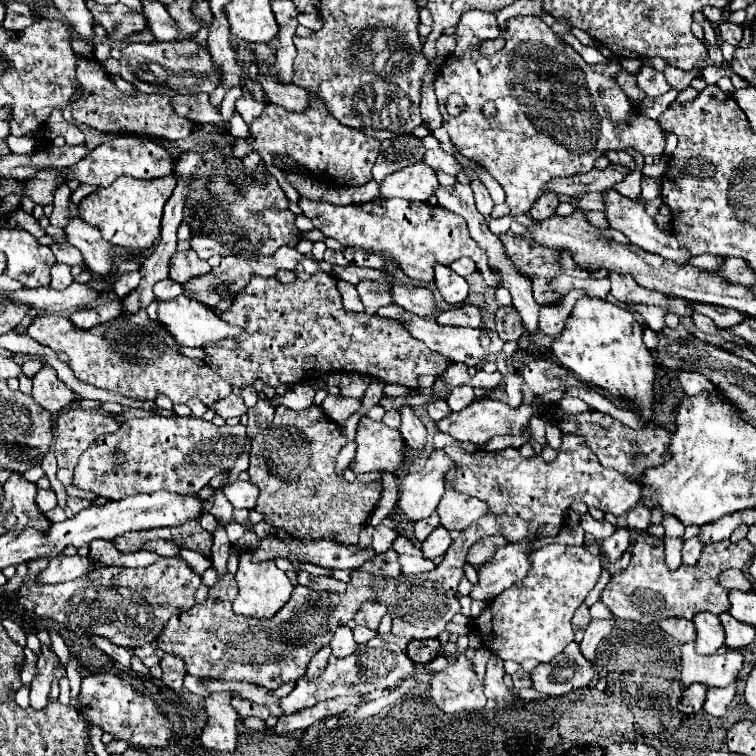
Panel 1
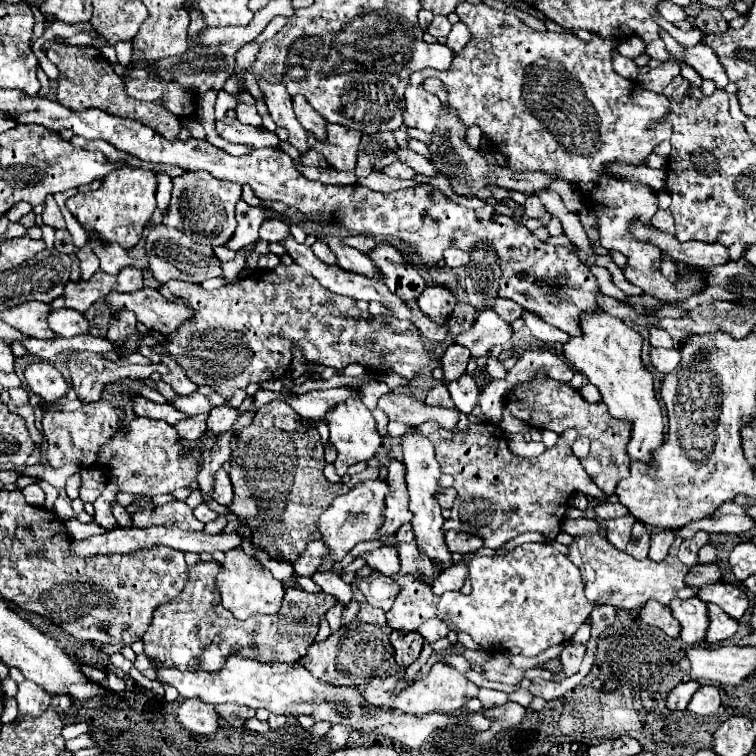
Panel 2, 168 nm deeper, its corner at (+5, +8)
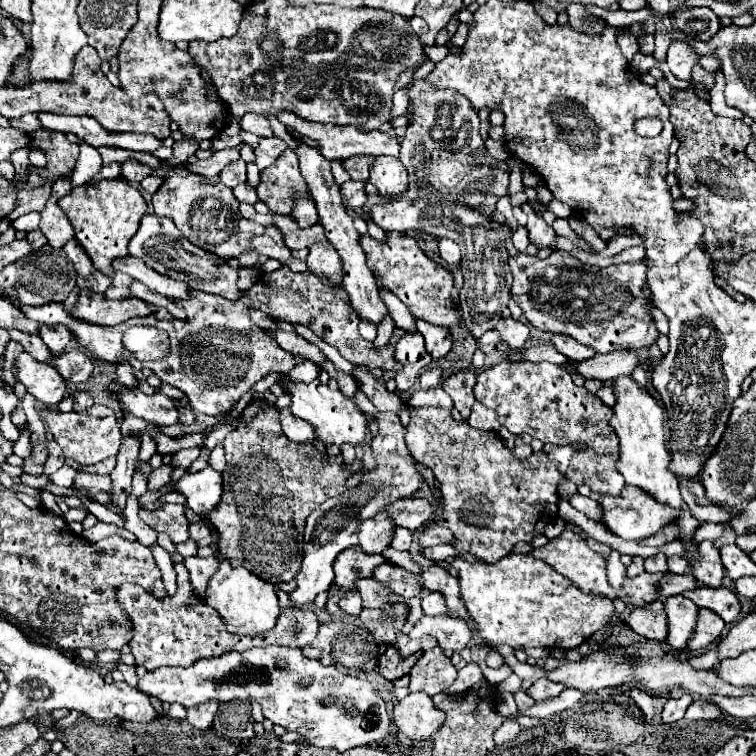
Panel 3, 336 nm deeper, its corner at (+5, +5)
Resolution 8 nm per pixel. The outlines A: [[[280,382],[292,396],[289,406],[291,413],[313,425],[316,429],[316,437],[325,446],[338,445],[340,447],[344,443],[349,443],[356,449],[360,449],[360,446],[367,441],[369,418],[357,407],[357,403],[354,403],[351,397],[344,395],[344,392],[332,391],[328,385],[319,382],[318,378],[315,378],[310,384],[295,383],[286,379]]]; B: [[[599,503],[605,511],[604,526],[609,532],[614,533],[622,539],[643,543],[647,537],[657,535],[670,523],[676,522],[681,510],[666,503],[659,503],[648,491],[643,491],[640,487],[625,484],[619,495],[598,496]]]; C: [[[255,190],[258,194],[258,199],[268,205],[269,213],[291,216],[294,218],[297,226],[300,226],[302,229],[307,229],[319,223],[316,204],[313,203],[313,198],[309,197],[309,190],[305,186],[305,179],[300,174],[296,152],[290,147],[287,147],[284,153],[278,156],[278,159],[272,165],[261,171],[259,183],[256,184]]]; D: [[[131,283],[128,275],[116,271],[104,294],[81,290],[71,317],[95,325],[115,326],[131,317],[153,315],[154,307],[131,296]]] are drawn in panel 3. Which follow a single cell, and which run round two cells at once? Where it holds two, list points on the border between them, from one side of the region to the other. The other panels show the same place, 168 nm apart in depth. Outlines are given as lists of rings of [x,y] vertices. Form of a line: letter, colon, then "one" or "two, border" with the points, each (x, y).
A: one
B: one
C: two, border (308, 197), (302, 194), (297, 194), (294, 197), (295, 203), (291, 210), (291, 215)
D: two, border (103, 294), (105, 298), (110, 299), (130, 296)

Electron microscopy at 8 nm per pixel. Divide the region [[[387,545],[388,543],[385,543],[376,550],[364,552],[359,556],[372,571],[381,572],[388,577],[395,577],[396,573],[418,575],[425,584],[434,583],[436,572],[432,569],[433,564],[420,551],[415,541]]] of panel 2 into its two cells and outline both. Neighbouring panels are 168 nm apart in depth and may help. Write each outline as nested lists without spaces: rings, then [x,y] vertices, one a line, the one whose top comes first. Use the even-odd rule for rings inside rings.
[[[416,542],[397,543],[397,554],[400,560],[399,573],[401,575],[418,575],[425,584],[434,583],[436,572],[432,569],[433,564],[423,552],[420,551]]]
[[[388,543],[381,547],[372,550],[372,552],[364,552],[359,556],[363,558],[366,565],[375,572],[381,572],[386,576],[395,577],[399,573],[400,560],[397,554],[396,544],[391,543],[392,546],[387,546]]]

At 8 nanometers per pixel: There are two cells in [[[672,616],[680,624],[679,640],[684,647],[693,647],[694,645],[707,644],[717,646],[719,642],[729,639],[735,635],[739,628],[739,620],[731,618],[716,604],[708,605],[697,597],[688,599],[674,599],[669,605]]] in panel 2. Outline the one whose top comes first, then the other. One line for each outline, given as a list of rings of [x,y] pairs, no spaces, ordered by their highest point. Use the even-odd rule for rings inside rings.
[[[697,597],[674,599],[669,605],[680,624],[679,640],[684,647],[704,644],[708,628],[707,604]]]
[[[716,604],[707,605],[709,624],[706,630],[704,644],[717,646],[719,642],[729,639],[735,635],[739,628],[739,620],[731,618]]]

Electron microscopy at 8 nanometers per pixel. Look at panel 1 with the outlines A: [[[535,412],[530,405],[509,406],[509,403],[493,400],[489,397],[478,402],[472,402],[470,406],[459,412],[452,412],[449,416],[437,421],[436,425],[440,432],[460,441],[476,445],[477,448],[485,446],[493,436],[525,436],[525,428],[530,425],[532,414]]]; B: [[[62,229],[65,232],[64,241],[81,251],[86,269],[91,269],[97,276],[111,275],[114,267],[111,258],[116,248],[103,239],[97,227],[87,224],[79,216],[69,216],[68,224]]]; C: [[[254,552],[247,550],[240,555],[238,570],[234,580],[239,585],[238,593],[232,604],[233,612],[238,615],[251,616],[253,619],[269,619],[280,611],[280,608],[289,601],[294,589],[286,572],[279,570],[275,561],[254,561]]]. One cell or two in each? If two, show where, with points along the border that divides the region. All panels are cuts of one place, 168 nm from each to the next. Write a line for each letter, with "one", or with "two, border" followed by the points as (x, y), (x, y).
A: one
B: one
C: one

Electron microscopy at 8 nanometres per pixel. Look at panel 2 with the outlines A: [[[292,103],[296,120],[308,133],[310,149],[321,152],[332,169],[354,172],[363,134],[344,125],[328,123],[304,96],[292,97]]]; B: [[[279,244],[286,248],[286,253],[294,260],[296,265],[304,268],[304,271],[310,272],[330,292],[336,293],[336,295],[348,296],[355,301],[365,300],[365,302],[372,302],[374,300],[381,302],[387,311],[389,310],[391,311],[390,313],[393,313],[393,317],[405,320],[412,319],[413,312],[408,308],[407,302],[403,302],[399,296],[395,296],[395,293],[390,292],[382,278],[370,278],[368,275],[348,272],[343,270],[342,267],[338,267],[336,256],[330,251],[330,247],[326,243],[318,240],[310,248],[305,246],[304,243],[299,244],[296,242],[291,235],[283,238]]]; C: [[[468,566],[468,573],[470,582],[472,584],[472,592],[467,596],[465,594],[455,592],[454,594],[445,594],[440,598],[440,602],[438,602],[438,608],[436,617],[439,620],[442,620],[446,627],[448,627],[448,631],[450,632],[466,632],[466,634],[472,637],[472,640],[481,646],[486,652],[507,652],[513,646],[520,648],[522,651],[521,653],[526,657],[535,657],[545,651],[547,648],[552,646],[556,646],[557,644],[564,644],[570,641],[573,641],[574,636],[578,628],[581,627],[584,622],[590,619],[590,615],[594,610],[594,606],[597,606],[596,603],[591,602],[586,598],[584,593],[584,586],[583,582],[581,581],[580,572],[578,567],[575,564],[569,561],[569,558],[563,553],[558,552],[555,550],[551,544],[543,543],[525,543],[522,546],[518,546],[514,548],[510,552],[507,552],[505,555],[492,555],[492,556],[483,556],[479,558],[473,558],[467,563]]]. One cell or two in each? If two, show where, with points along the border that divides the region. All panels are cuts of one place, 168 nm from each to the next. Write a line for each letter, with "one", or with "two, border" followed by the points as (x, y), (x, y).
A: two, border (329, 123), (326, 126), (327, 135), (324, 141), (319, 141), (310, 132), (308, 133)
B: two, border (311, 248), (311, 251), (323, 261), (336, 265)
C: one

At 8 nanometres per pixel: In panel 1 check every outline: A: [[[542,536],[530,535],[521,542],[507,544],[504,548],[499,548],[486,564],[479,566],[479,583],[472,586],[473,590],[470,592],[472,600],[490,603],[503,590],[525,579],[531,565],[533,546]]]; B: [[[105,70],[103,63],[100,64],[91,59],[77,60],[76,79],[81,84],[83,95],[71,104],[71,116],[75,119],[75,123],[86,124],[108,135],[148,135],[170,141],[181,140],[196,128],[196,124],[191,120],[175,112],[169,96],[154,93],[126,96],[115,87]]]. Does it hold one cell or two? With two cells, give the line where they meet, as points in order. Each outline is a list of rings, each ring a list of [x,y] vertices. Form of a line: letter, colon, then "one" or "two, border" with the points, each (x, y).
A: one
B: one

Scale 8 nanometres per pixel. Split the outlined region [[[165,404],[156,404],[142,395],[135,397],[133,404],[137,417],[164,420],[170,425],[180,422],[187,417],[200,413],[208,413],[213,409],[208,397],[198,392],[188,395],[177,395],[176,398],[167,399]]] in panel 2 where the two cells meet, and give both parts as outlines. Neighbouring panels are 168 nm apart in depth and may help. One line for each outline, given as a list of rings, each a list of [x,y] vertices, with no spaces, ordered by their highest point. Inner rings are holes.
[[[192,392],[192,394],[188,395],[177,395],[176,398],[167,399],[166,402],[175,410],[186,414],[186,417],[208,413],[213,409],[208,397],[198,392]]]
[[[142,395],[135,397],[133,404],[137,417],[164,420],[170,423],[170,425],[174,425],[176,422],[187,418],[186,414],[175,410],[172,406],[168,405],[168,403],[156,404],[156,402],[147,400]]]

